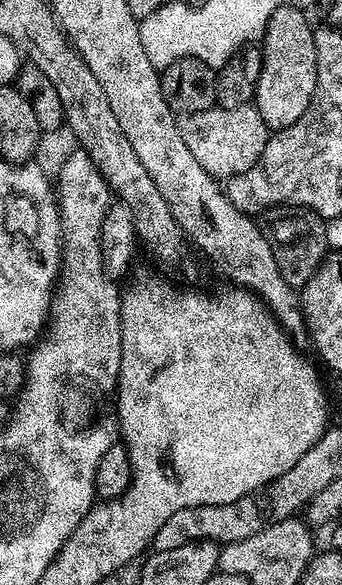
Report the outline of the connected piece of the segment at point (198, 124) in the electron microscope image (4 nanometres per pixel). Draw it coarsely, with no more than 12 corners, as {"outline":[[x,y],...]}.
{"outline":[[255,104],[189,113],[190,155],[217,179],[258,164],[270,136]]}

